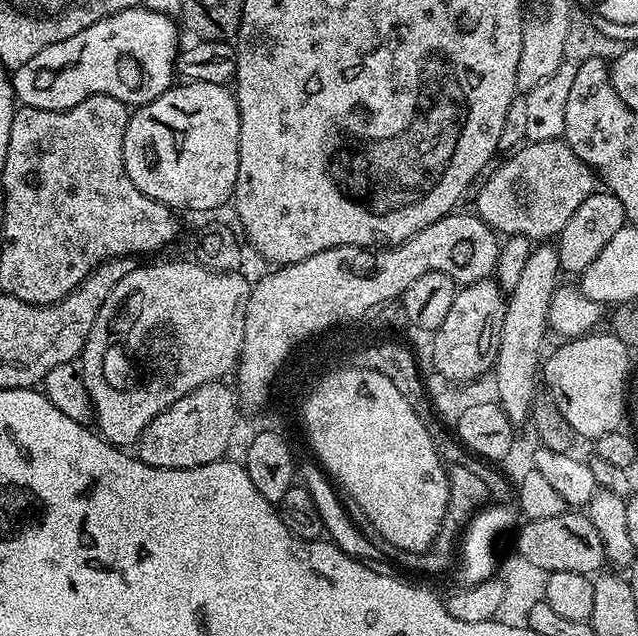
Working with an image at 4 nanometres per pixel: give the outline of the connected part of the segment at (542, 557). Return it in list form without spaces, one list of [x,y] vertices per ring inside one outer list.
[[[566,511],[554,515],[551,519],[525,521],[520,526],[516,552],[528,562],[535,563],[548,574],[555,571],[579,571],[590,575],[596,574],[600,565],[606,564],[603,551],[603,539],[595,531],[595,523],[581,511]]]

